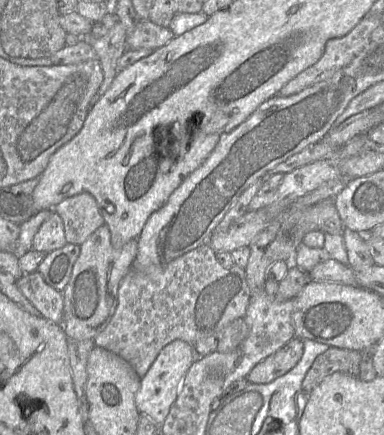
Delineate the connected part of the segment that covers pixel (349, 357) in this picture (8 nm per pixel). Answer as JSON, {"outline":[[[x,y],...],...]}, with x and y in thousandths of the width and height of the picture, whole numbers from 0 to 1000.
{"outline":[[[859,795],[820,823],[789,871],[786,899],[810,903],[844,869],[872,855],[932,864],[940,823],[940,807]]]}

